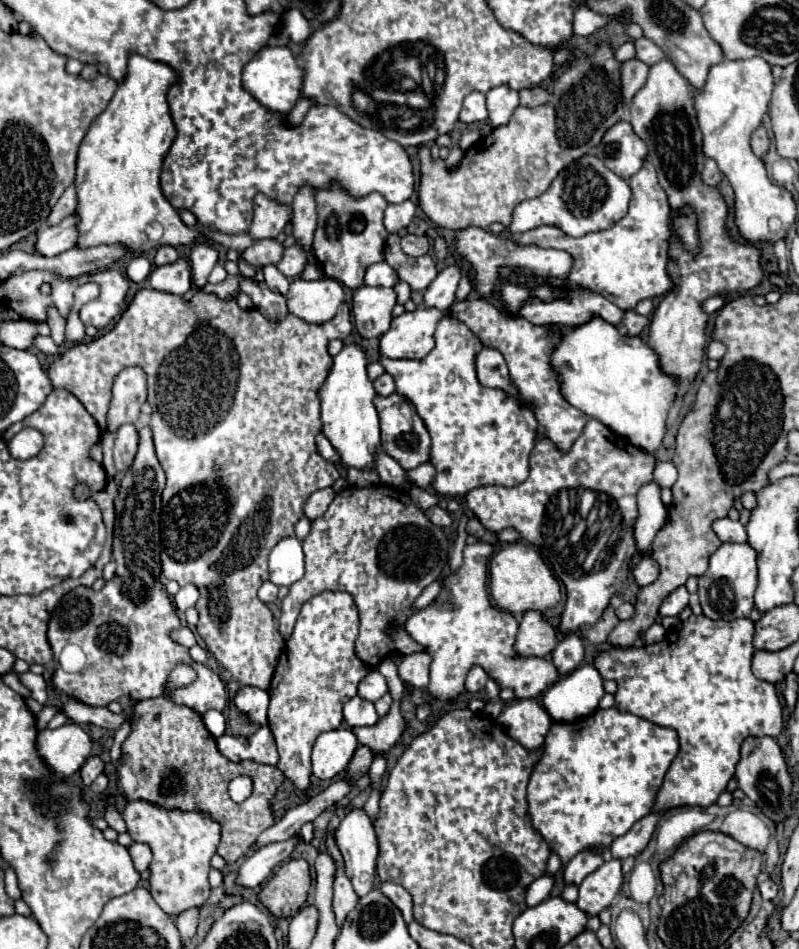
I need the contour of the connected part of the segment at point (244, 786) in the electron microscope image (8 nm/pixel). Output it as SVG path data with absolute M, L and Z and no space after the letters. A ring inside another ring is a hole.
M234 780L228 790L230 790L230 798L234 802L242 802L242 800L246 800L250 796L252 786L250 786L250 780Z

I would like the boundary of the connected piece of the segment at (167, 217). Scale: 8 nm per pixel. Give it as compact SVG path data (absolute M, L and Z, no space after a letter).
M130 54L124 80L118 84L106 110L90 124L78 150L76 214L80 216L80 248L124 244L130 250L148 252L162 244L162 240L150 240L146 234L150 222L160 222L164 228L164 244L170 246L190 244L202 238L202 234L190 230L180 220L160 188L162 162L176 138L176 126L166 102L166 94L176 82L178 74L170 66L140 54Z

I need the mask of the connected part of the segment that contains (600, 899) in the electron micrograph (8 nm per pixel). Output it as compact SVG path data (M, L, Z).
M612 858L610 862L604 862L600 868L596 868L592 874L584 878L584 882L578 886L578 908L586 912L586 916L598 916L604 908L608 908L622 888L624 876L620 868L620 860Z

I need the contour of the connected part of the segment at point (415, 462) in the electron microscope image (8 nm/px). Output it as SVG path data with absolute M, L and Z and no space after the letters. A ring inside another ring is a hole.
M390 394L390 396L376 396L374 406L380 416L380 440L382 440L382 450L390 454L404 470L416 468L430 458L430 436L428 430L422 426L422 420L416 416L412 406L408 408L408 402L400 394Z

